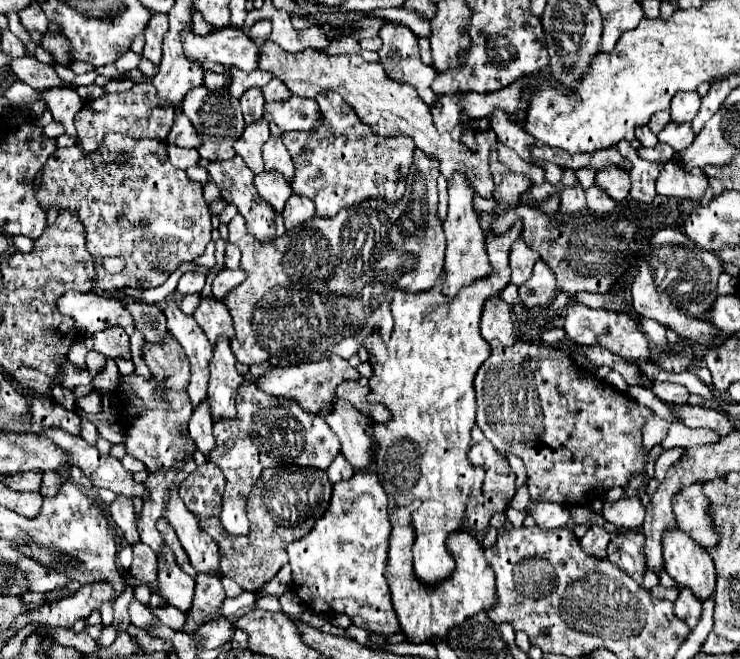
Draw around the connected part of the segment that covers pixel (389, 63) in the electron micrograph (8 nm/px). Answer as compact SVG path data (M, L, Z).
M384 21L384 25L380 27L378 35L380 35L380 39L382 39L382 47L380 47L380 51L378 51L380 63L382 63L384 71L388 71L390 79L404 81L404 83L412 85L412 87L418 91L418 95L420 95L420 99L422 99L424 103L436 105L436 99L438 99L438 97L436 97L436 95L432 93L432 89L430 89L430 85L432 85L434 77L436 77L436 69L422 63L420 53L418 53L418 37L416 37L406 25L402 25L402 23L392 23L392 21Z

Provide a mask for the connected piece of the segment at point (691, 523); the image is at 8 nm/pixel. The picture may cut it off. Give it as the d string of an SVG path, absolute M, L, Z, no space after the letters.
M694 481L688 487L682 487L674 499L672 509L676 515L676 523L680 531L688 533L698 545L708 547L716 543L718 535L708 517L708 497L702 491L702 483Z

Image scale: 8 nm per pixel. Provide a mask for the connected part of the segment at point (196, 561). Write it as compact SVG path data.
M176 483L168 489L164 519L174 527L182 547L186 549L186 553L198 573L210 573L210 571L218 569L218 563L220 563L218 545L206 533L202 533L198 529L198 521L182 503Z

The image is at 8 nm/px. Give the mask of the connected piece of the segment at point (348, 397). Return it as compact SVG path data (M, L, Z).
M346 381L346 383L340 383L338 389L336 389L336 395L348 403L352 403L358 411L362 413L368 413L370 411L370 403L366 401L366 395L368 395L368 387L362 387L358 381Z

